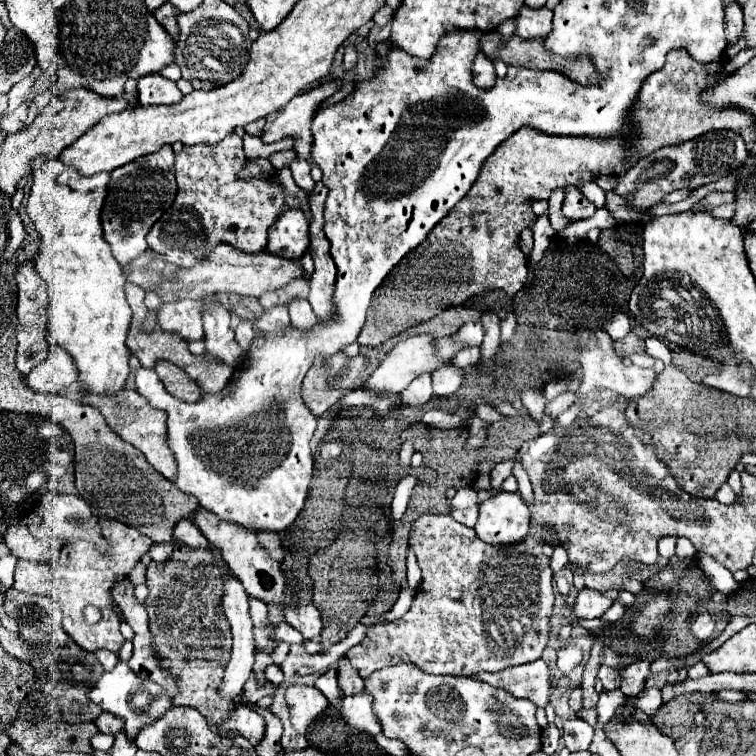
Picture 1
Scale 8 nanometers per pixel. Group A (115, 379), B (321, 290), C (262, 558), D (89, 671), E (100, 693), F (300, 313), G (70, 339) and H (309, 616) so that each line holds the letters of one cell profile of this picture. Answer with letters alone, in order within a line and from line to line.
A G
B
C
D
E
F
H

